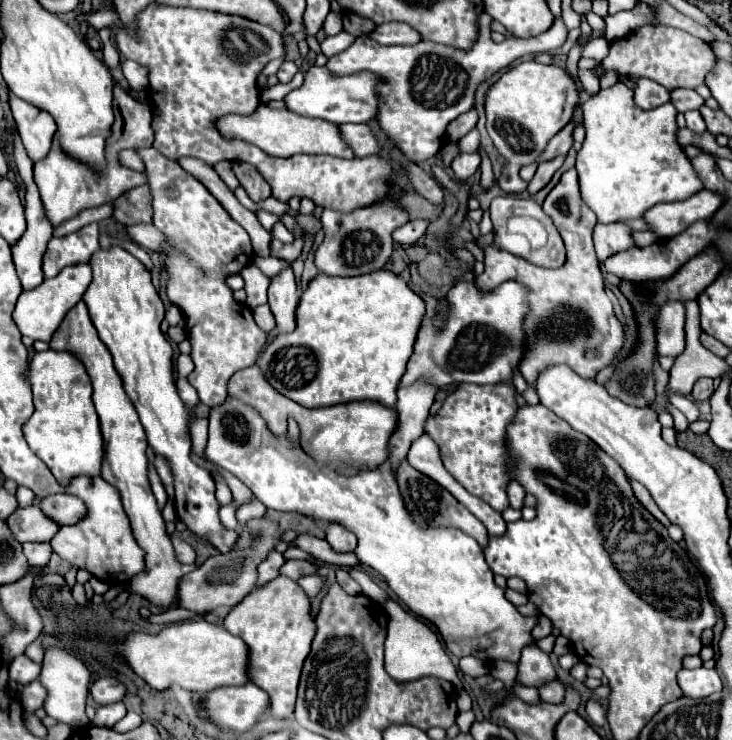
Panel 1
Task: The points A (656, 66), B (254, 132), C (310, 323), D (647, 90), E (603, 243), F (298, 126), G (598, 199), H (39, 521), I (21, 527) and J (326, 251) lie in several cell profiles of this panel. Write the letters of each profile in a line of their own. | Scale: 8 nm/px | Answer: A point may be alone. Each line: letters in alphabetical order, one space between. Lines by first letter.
A
B F
C
D
E
G
H I
J

